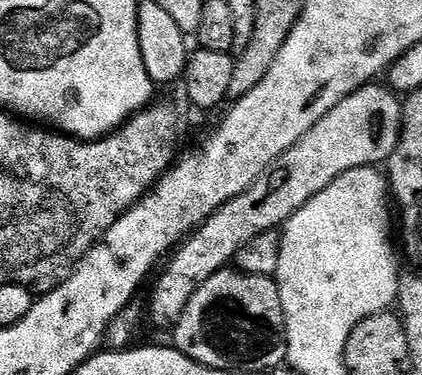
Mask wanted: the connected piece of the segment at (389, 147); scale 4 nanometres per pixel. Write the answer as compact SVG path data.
M367 84L342 102L338 102L338 106L330 110L330 114L326 114L310 131L302 134L302 138L298 138L298 142L294 142L290 150L283 152L247 190L238 194L238 198L226 201L207 222L200 225L171 253L170 259L163 265L164 273L157 280L156 289L152 292L152 320L158 327L175 325L186 310L190 298L194 298L194 294L202 286L202 282L214 278L214 274L229 267L238 253L250 242L250 238L277 231L295 212L302 210L302 206L306 206L306 202L310 202L314 194L322 194L322 190L326 190L326 186L330 186L330 182L334 182L342 174L355 168L383 165L392 157L400 141L404 109L401 97L393 92L391 87L381 84Z

